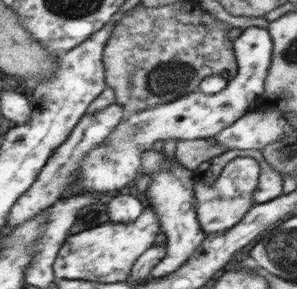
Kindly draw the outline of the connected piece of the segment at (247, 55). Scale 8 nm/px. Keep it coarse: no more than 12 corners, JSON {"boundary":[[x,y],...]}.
{"boundary":[[272,37],[233,40],[236,74],[122,118],[83,155],[70,193],[115,195],[142,176],[141,151],[207,138],[262,95]]}

